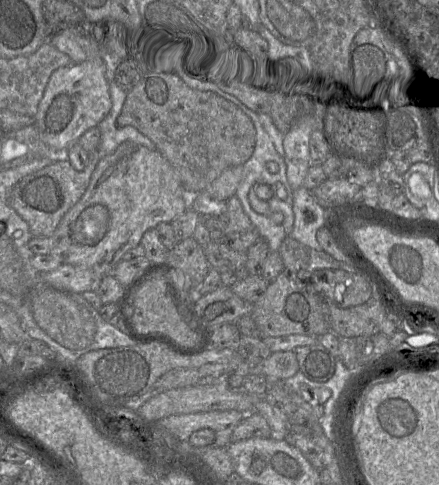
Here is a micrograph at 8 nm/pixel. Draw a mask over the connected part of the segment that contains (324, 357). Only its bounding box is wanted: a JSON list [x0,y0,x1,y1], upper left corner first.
[295,343,335,382]

